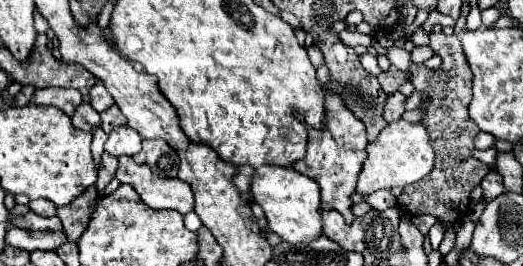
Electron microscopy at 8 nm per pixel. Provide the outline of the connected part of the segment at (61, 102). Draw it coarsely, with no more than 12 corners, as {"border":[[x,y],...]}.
{"border":[[59,87],[37,89],[31,103],[53,105],[73,115],[81,91]]}

